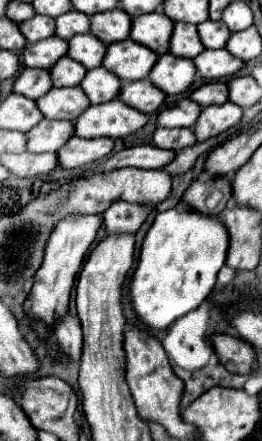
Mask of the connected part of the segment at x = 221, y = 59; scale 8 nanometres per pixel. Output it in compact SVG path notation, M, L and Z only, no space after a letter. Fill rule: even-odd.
M205 49L193 61L197 65L197 73L205 79L229 79L245 67L245 61L239 61L227 49Z

